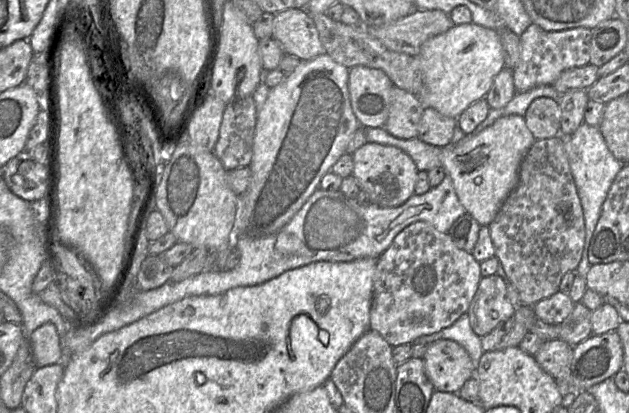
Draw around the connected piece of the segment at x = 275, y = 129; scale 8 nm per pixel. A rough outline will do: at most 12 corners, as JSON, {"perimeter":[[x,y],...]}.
{"perimeter":[[302,60],[257,113],[234,238],[283,228],[360,123],[349,68]]}

